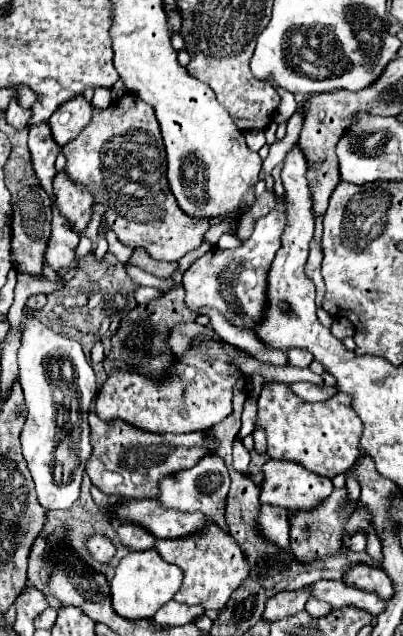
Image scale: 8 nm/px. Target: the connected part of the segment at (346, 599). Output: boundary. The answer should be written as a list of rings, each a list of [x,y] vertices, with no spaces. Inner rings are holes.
[[[319,580],[311,586],[311,596],[329,602],[333,608],[343,608],[343,606],[355,606],[359,610],[369,612],[371,616],[379,616],[385,610],[385,602],[371,592],[363,592],[355,586],[345,584],[343,580],[331,582],[331,580]]]

